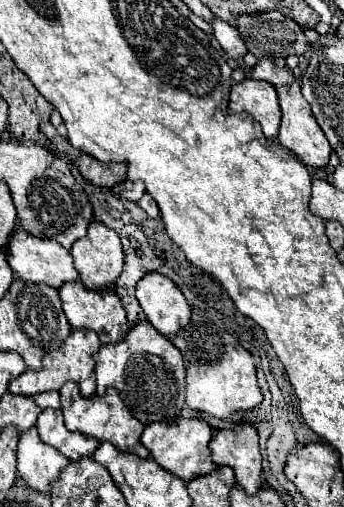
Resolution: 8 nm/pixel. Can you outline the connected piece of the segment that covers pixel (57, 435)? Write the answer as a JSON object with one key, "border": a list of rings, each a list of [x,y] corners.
{"border":[[[44,410],[38,416],[38,432],[40,438],[60,450],[68,460],[80,460],[84,456],[92,456],[98,448],[98,440],[90,440],[90,436],[84,436],[80,432],[70,432],[64,426],[64,418],[60,410]]]}

